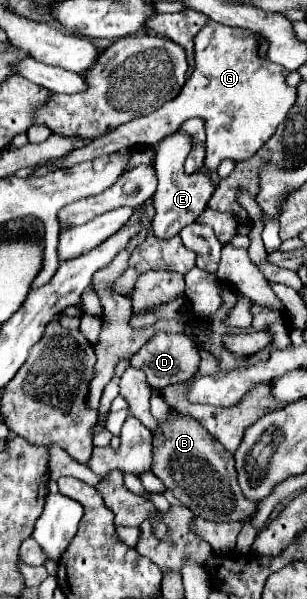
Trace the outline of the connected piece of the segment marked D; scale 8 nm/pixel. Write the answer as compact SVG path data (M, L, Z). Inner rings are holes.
M158 332L156 336L152 336L152 340L148 340L148 344L144 344L144 348L140 348L140 352L136 352L130 358L130 366L142 370L146 374L146 382L156 390L192 378L198 370L198 364L200 356L196 344L186 334L168 334L168 332Z

